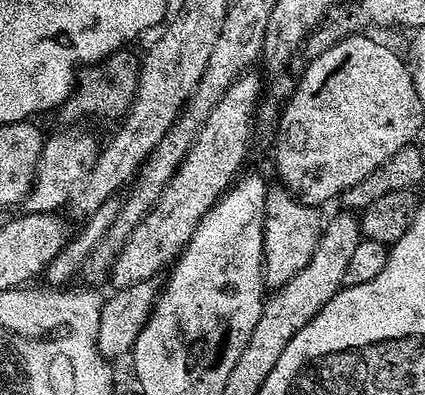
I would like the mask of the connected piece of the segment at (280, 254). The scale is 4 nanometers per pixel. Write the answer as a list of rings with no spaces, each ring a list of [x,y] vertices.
[[[283,187],[269,188],[264,196],[264,283],[268,287],[285,285],[314,255],[322,232],[321,210],[304,205]]]

